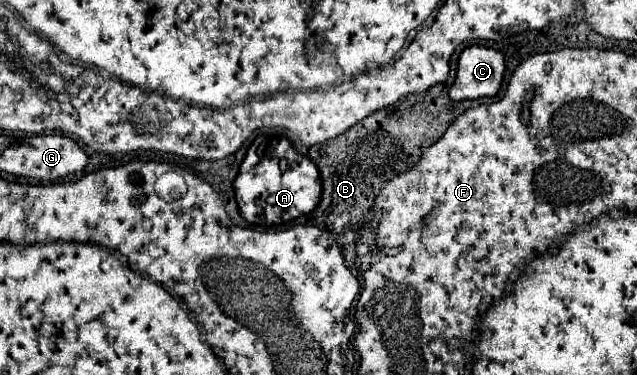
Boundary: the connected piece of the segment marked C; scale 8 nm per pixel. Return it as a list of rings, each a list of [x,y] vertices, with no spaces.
[[[469,46],[461,52],[455,84],[449,90],[451,100],[475,100],[495,96],[501,90],[505,58],[499,50]]]

